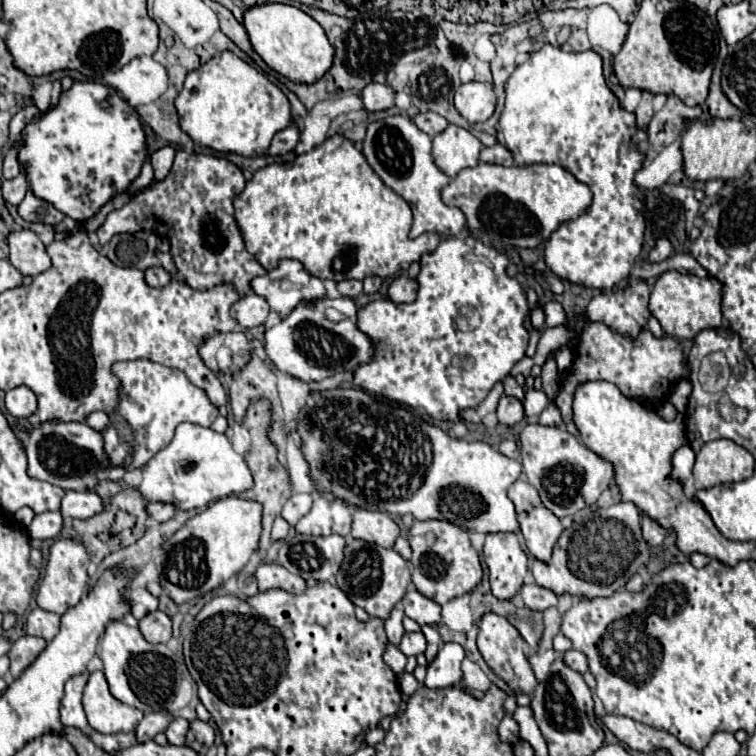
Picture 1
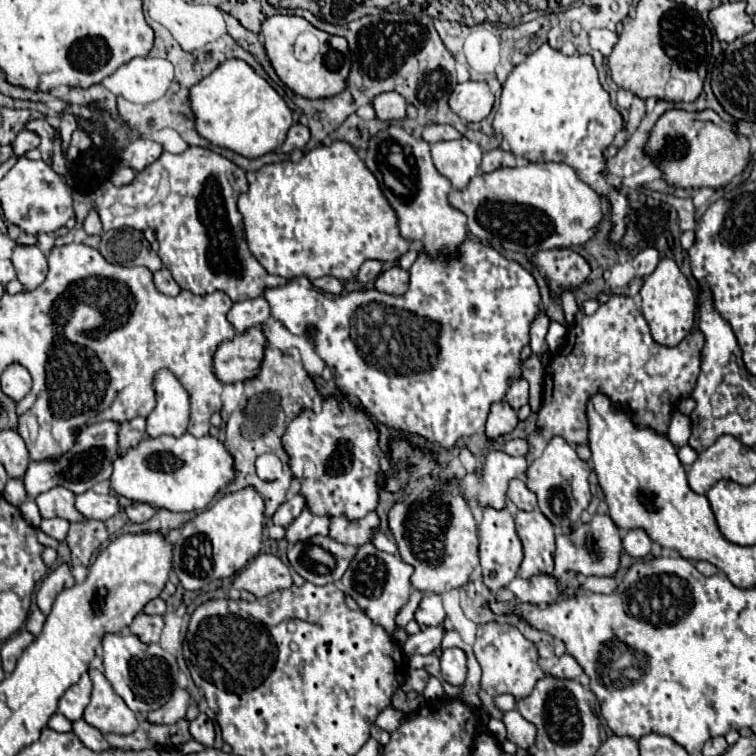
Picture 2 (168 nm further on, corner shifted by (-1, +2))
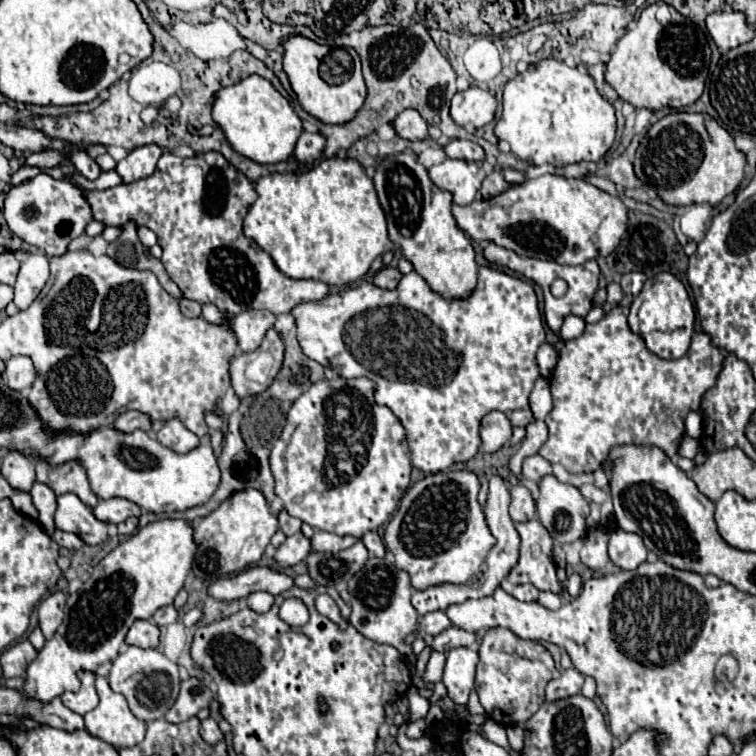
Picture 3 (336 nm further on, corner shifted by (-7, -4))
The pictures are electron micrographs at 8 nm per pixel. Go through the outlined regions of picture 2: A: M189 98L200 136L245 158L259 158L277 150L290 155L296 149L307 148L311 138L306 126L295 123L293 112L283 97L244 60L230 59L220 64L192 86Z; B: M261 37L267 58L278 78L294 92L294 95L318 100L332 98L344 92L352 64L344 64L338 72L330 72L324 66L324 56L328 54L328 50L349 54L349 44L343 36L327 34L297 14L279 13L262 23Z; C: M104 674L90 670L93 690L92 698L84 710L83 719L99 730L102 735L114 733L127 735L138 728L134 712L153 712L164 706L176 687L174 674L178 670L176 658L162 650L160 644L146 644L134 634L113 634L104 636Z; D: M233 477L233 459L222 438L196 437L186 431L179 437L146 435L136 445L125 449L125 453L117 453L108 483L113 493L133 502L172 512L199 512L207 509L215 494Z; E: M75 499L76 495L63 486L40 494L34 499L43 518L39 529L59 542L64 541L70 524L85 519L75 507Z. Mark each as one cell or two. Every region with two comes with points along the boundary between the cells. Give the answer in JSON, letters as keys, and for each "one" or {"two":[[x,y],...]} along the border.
{"A":{"two":[[294,122],[288,129],[285,139],[278,149]]},"B":"one","C":{"two":[[104,674],[113,691],[133,712]]},"D":"one","E":{"two":[[43,519],[57,516],[71,522]]}}

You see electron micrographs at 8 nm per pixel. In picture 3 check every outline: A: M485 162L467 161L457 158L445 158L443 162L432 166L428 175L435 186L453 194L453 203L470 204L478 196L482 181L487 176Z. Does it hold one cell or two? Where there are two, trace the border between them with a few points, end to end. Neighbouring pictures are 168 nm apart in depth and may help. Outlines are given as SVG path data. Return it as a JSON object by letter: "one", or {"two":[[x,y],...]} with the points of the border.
{"A":"one"}

